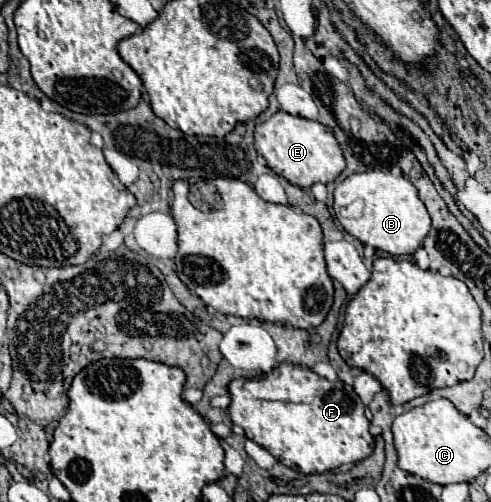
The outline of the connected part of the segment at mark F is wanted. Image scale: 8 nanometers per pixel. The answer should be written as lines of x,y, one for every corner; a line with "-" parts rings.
283,362
261,378
233,380
229,394
233,424
291,470
323,474
343,464
357,464
373,452
375,440
369,434
365,406
351,386
341,380
329,382
311,368

